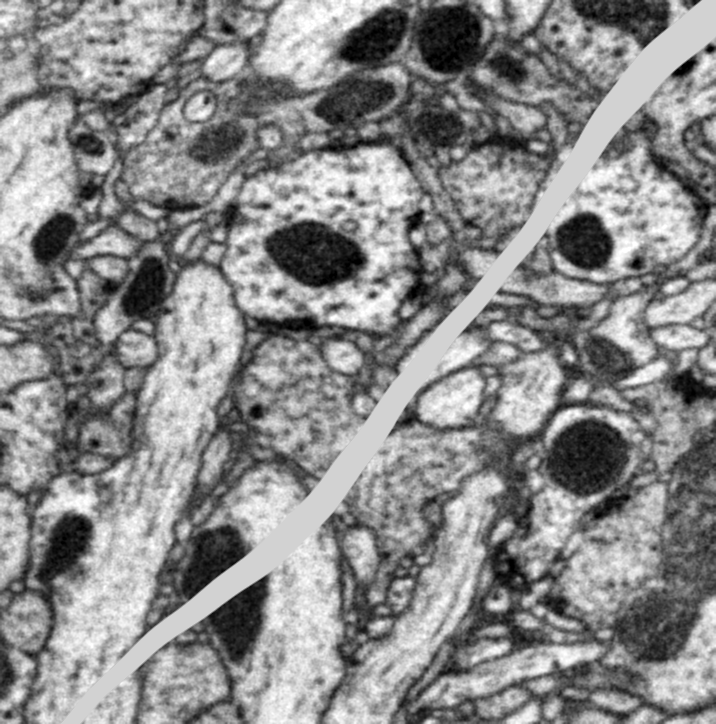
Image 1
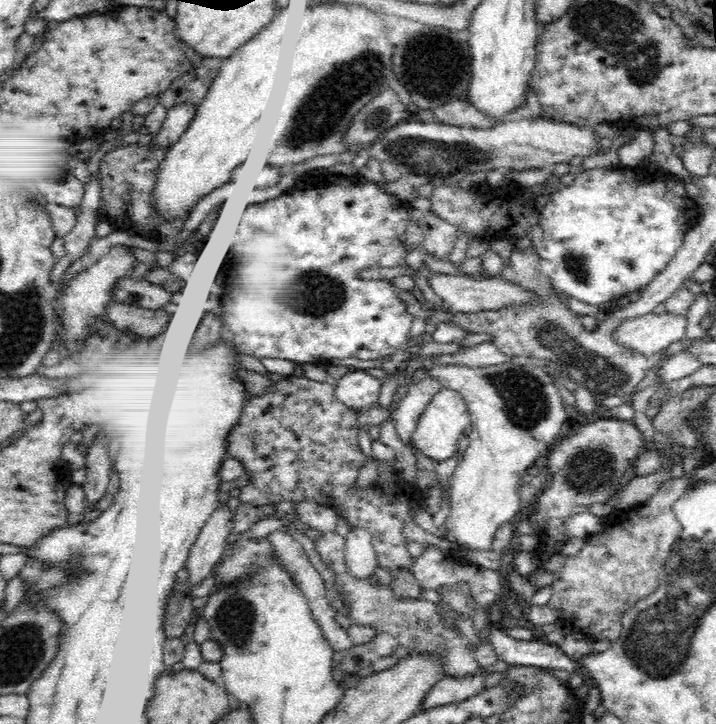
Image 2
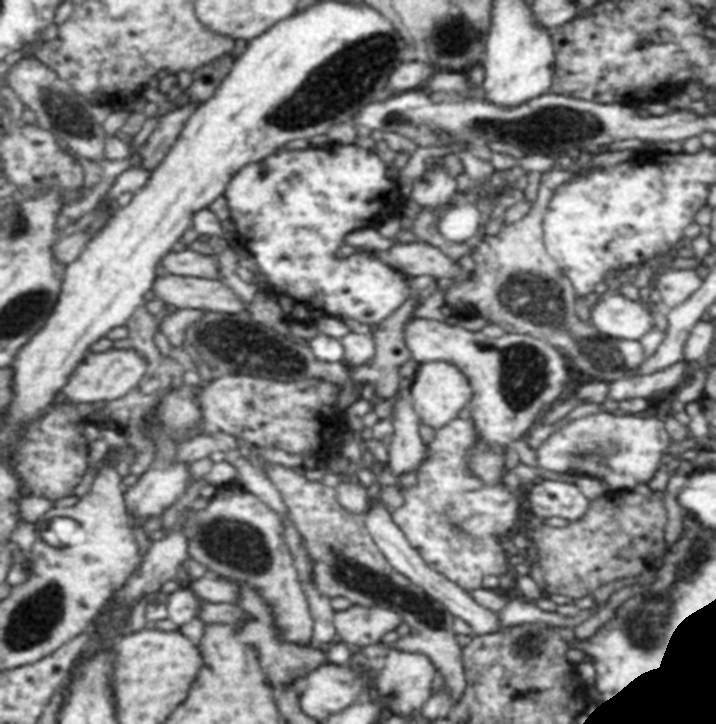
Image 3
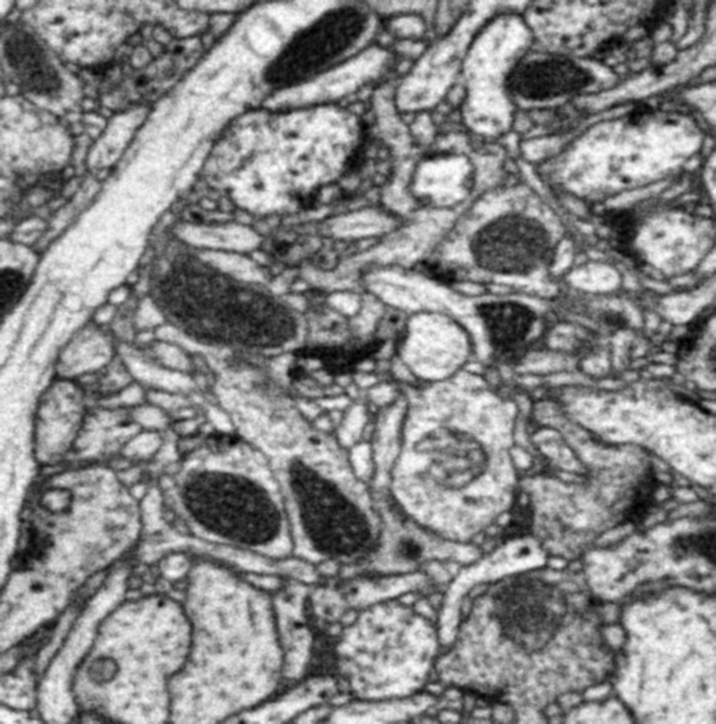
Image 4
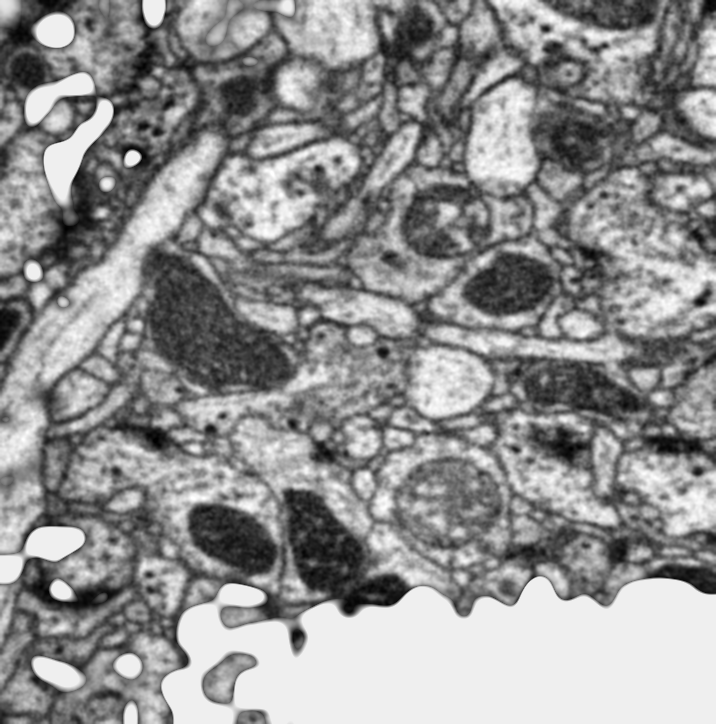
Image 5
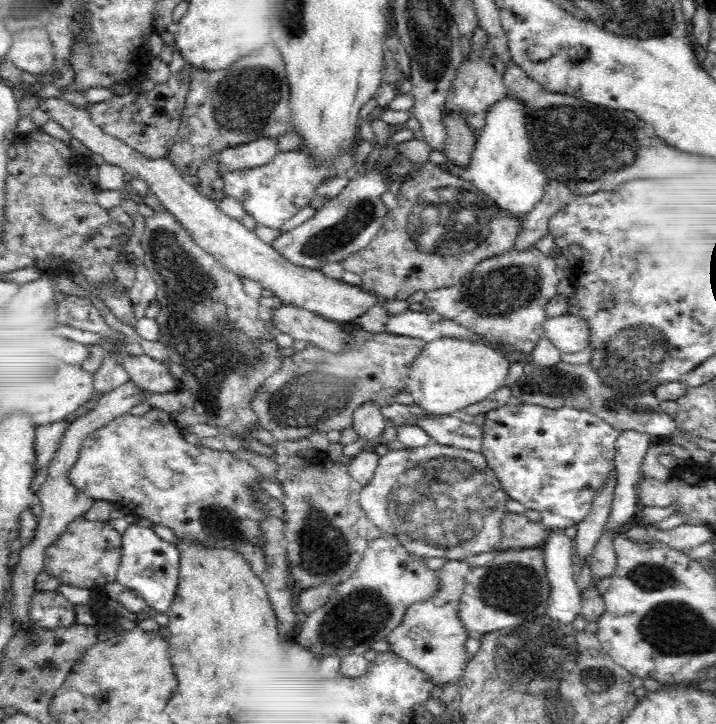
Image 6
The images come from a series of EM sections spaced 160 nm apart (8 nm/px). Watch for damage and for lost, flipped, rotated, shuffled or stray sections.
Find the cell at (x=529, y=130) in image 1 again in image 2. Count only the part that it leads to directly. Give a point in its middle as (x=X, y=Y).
(x=459, y=113)

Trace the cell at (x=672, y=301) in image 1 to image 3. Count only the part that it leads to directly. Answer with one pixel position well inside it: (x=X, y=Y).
(x=616, y=316)

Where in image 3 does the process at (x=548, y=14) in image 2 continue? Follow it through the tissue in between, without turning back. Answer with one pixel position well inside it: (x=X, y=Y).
(x=553, y=8)

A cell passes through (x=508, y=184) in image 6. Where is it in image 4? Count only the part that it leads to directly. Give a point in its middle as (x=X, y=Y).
(x=488, y=111)

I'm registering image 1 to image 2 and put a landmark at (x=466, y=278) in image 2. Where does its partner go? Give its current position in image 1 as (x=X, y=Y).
(x=459, y=246)

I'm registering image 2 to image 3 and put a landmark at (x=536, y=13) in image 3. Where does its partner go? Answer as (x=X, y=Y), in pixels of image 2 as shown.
(x=515, y=34)

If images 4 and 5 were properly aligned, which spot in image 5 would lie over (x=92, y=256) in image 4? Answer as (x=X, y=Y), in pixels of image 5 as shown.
(x=100, y=292)

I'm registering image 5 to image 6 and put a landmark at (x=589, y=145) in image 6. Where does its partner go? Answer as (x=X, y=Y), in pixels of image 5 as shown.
(x=581, y=143)

